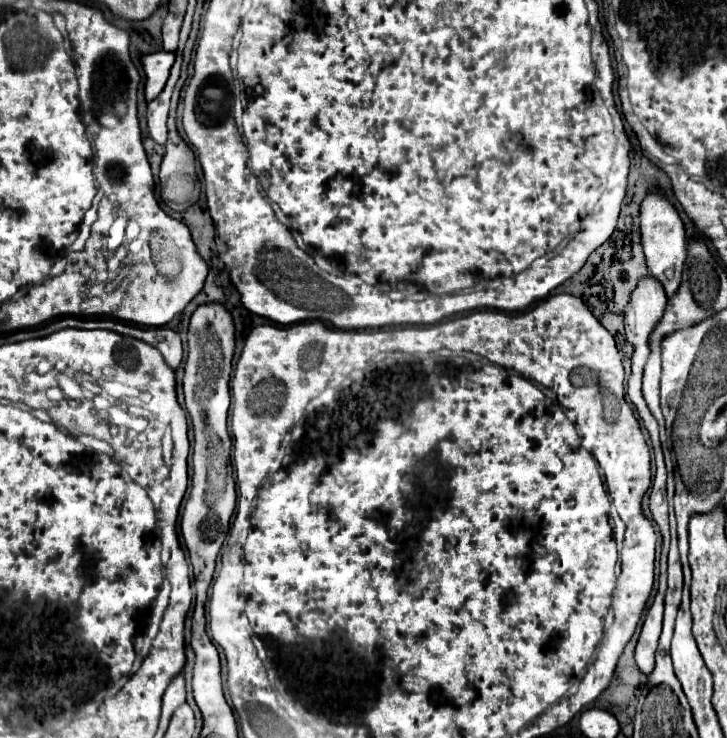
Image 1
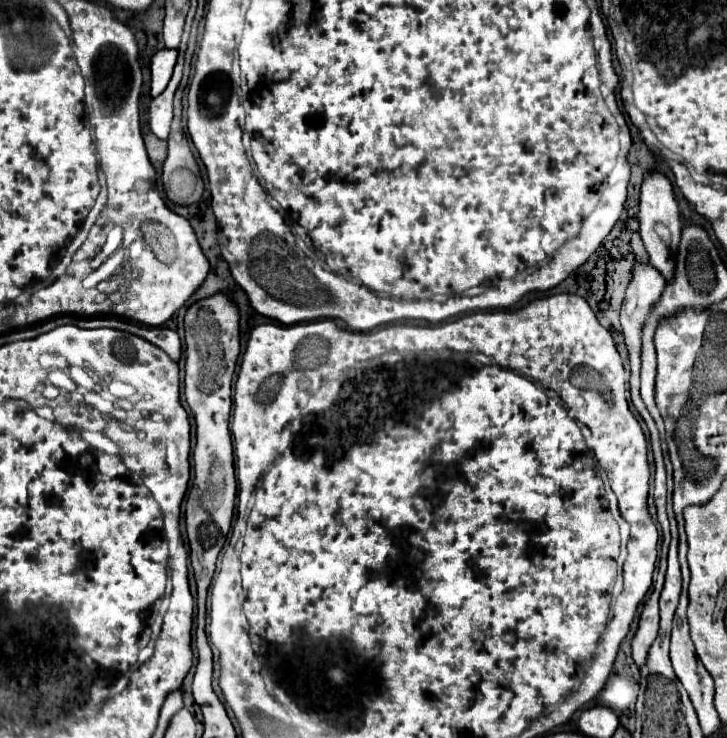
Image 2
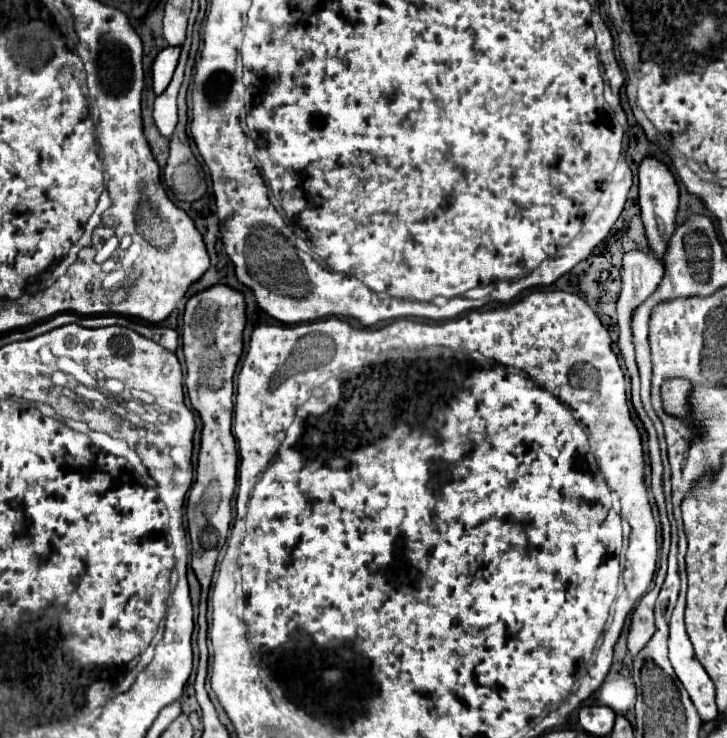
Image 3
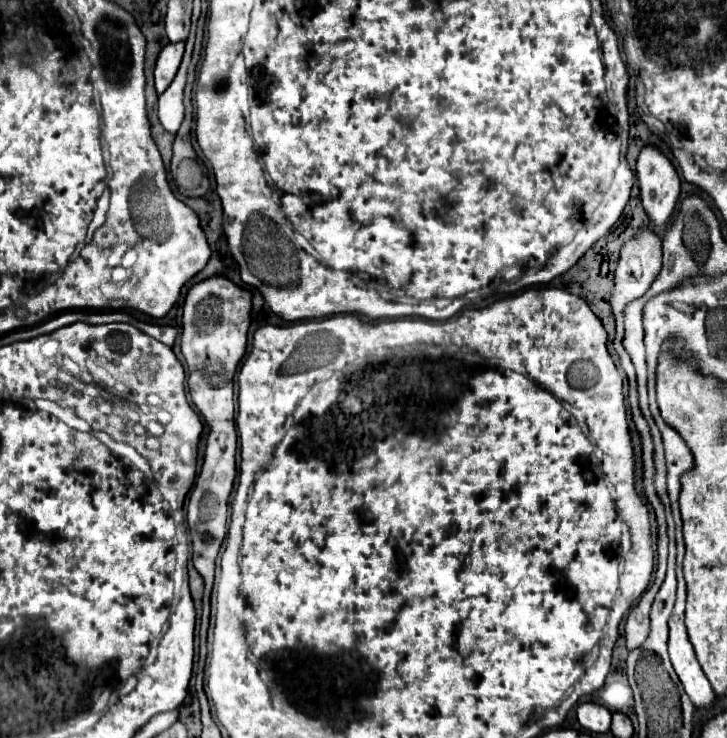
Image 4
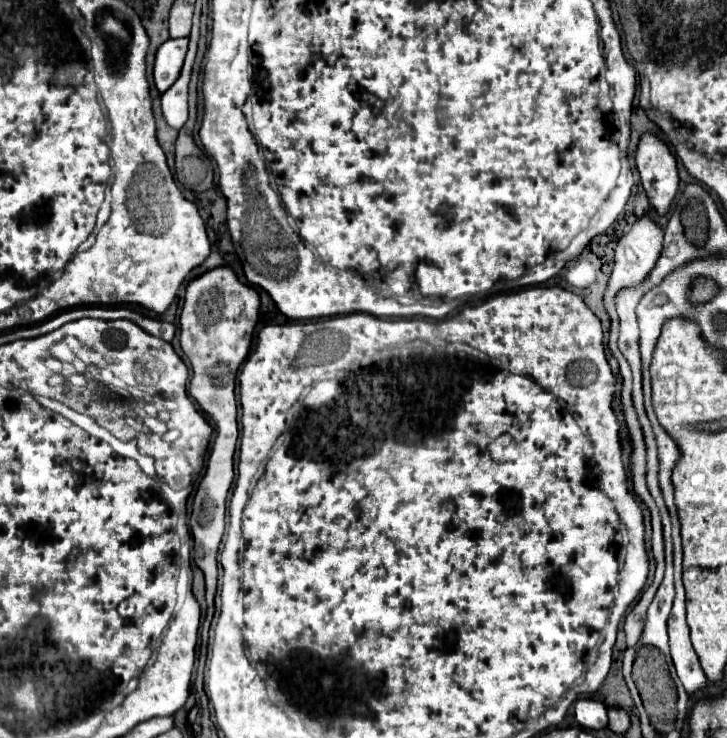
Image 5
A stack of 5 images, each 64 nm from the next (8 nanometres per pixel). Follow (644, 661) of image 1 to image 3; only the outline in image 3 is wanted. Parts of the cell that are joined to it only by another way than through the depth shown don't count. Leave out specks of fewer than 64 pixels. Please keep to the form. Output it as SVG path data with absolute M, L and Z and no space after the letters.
M650 590L638 604L634 616L632 616L632 626L628 634L628 650L632 656L636 656L652 638L654 634L654 602L656 602L658 590Z

